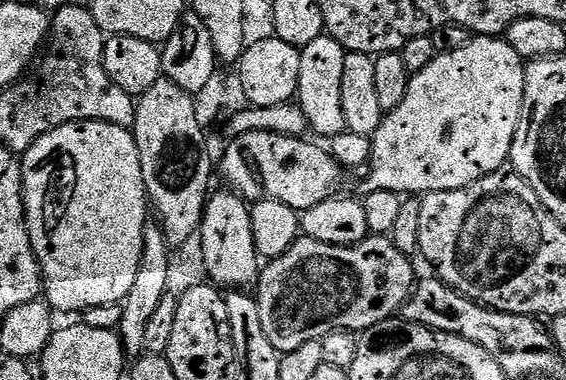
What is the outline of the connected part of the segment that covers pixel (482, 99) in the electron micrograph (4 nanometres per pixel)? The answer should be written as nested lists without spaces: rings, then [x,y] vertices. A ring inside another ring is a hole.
[[[502,37],[469,38],[467,45],[439,52],[408,83],[408,93],[400,105],[383,116],[371,140],[371,190],[399,195],[425,195],[468,187],[476,179],[494,173],[509,162],[516,127],[524,107],[527,62]]]

